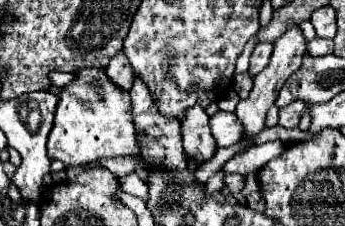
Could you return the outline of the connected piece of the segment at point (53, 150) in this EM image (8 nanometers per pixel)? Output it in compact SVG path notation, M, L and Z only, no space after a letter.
M78 69L74 81L64 85L58 93L54 127L48 137L48 153L52 159L62 159L66 167L78 167L96 163L100 159L118 157L118 155L138 155L138 131L134 129L134 113L130 113L130 95L122 89L114 89L114 81L106 77L104 69Z

